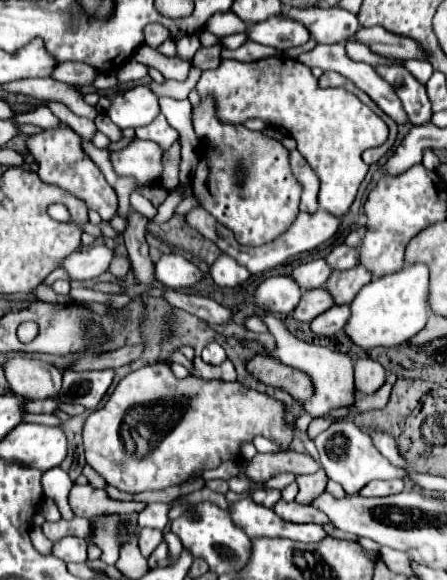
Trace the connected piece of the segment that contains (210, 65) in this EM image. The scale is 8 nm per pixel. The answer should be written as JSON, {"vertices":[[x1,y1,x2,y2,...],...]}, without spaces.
{"vertices":[[213,45,213,47,201,47,195,57,193,57,193,65,205,69,215,69,221,63,221,45]]}

